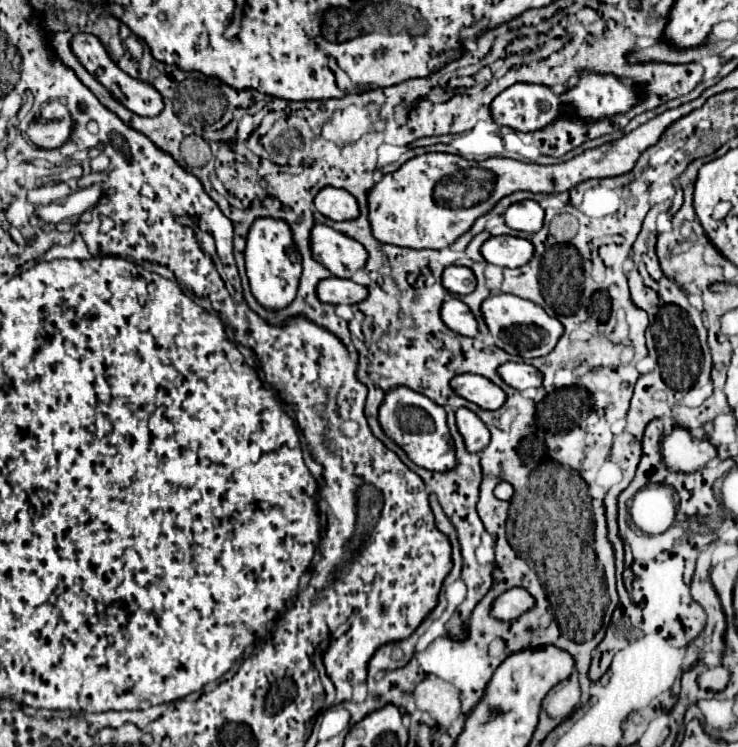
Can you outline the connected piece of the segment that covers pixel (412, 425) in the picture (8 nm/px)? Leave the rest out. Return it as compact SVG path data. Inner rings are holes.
M407 386L391 388L379 408L379 424L385 436L389 436L399 448L403 448L417 466L435 472L451 470L455 466L455 450L451 444L453 440L447 428L445 410L441 410L441 406L437 406L423 394L413 392Z

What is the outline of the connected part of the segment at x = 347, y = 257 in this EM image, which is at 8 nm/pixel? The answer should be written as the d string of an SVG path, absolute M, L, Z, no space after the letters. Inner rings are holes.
M315 224L311 228L309 244L313 258L339 278L351 278L367 260L367 252L357 240L335 232L325 224Z

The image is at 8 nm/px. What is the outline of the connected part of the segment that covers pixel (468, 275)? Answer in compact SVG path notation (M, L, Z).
M447 266L441 274L441 282L451 294L469 294L477 284L473 272L465 266Z

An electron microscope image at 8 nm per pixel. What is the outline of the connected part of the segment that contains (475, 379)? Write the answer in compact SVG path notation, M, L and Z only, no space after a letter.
M459 374L451 380L451 388L457 396L477 404L483 410L497 410L505 402L505 394L491 380L477 374Z

